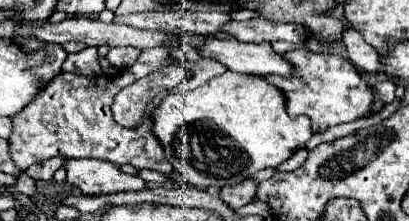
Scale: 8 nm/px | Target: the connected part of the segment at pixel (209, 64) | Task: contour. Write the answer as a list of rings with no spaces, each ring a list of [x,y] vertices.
[[[202,58],[202,60],[200,60],[200,62],[196,62],[196,64],[194,64],[190,70],[192,70],[192,78],[184,80],[184,84],[180,84],[180,86],[178,86],[174,92],[194,90],[194,88],[198,88],[198,86],[206,84],[208,80],[212,80],[214,76],[224,74],[228,68],[226,68],[222,62],[214,60],[214,58]]]

